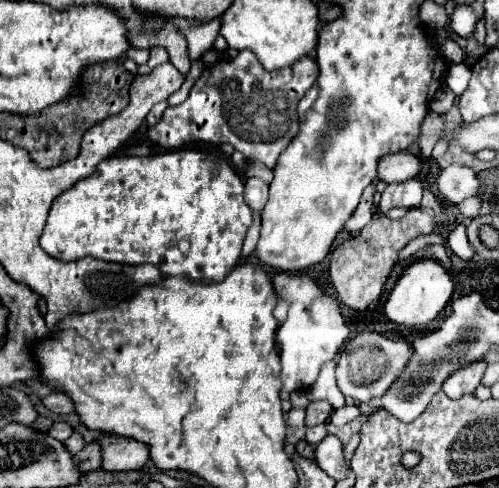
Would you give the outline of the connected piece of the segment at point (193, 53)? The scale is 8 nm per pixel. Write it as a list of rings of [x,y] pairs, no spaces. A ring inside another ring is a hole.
[[[174,18],[176,26],[188,40],[188,54],[190,60],[198,60],[204,52],[208,52],[214,46],[214,40],[220,32],[220,20],[214,18],[208,24],[194,24],[192,20]]]

